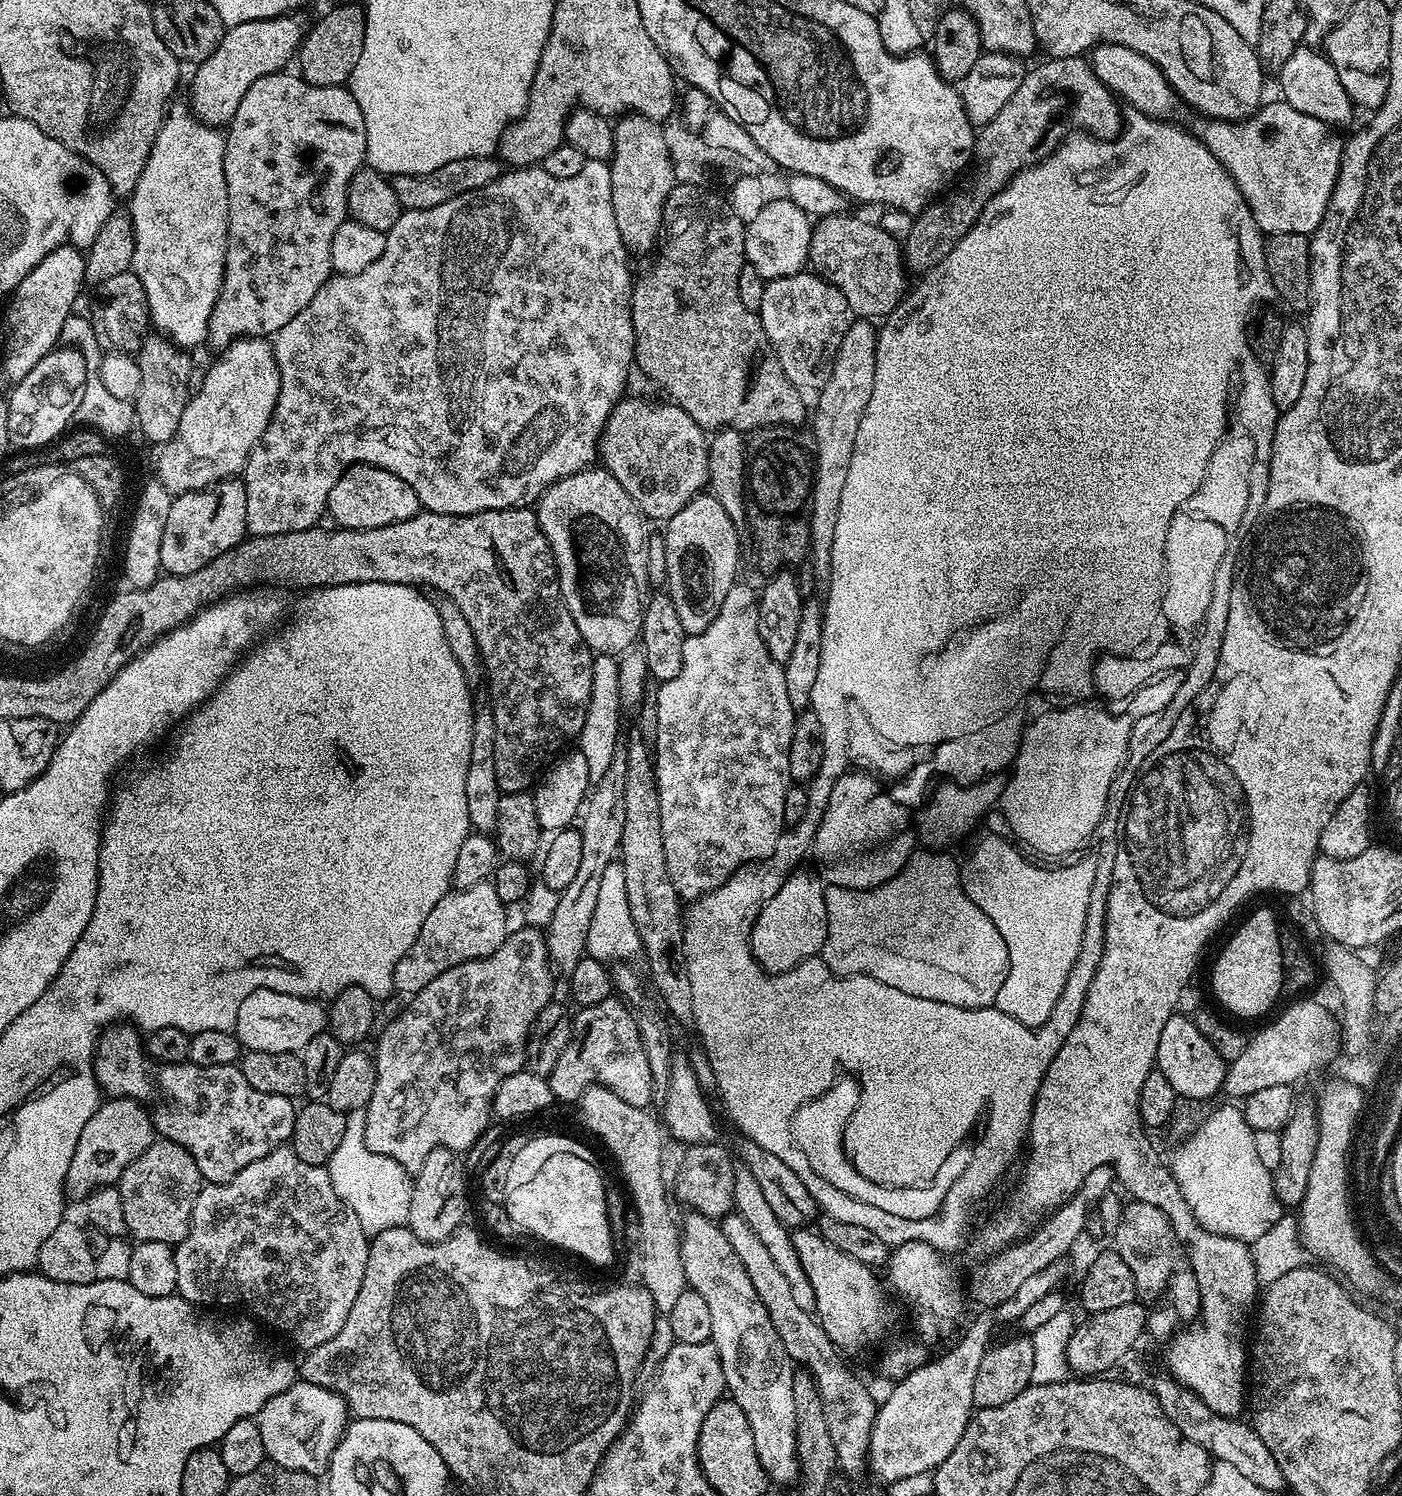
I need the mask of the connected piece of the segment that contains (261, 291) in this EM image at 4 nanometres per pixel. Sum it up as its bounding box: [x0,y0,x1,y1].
[207,70,366,350]

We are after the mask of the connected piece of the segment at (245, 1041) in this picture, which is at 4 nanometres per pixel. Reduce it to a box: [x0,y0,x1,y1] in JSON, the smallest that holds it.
[234,990,326,1054]

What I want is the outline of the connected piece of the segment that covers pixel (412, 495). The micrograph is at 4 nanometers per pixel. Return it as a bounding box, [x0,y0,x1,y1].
[326,464,421,528]

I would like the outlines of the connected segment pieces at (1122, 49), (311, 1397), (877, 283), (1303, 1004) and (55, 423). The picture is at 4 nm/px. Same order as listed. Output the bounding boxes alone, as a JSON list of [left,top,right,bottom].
[[1090,44,1178,118],[256,1380,350,1477],[808,215,909,318],[1223,998,1342,1100],[8,346,90,450]]

